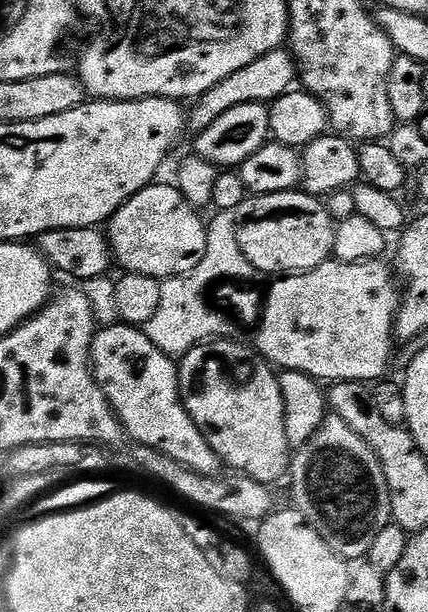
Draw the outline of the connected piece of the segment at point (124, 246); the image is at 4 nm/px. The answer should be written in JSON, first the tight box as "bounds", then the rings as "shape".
{"bounds":[107,184,208,280],"shape":[[[150,184],[144,186],[138,194],[131,196],[131,200],[124,202],[115,213],[107,226],[109,248],[113,251],[114,263],[122,271],[130,274],[142,274],[158,280],[171,277],[179,277],[181,274],[189,274],[196,268],[204,253],[207,252],[208,232],[206,219],[201,219],[198,207],[192,206],[176,185],[157,186]]]}

